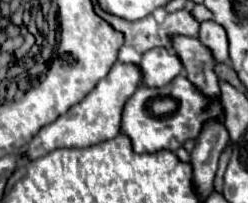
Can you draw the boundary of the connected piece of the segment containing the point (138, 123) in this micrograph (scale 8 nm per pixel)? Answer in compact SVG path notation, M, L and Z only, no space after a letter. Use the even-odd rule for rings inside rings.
M178 75L164 87L146 87L140 85L136 93L128 99L122 115L122 133L130 137L132 147L136 153L156 153L162 149L176 151L182 147L188 139L196 139L208 121L224 121L224 103L220 99L212 99L206 93L202 93L198 87L194 87L184 75ZM156 97L172 97L178 101L178 109L172 115L166 117L154 117L148 111L148 101Z

